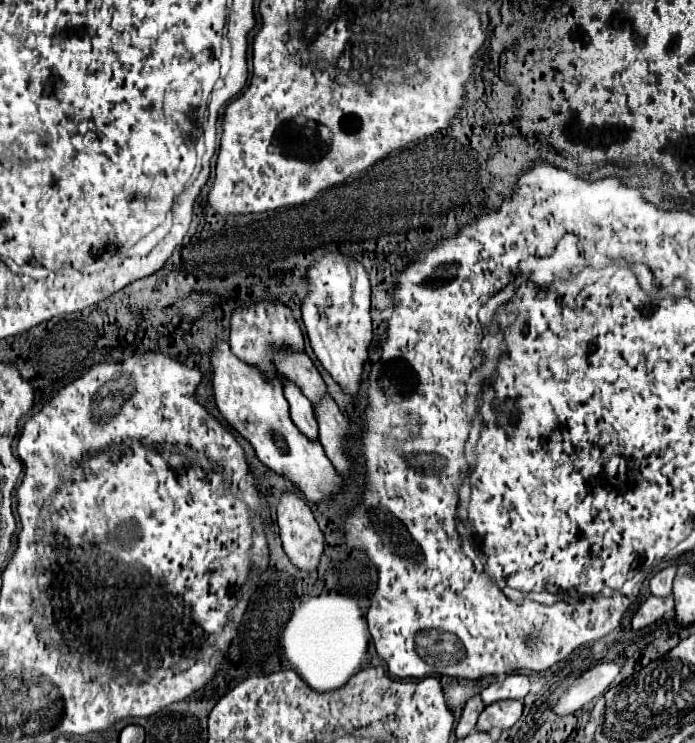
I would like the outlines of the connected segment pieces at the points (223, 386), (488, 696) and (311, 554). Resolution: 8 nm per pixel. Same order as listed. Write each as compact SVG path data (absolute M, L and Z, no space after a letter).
M216 341L208 359L214 371L212 389L218 411L254 447L258 459L278 475L284 475L286 479L296 483L300 487L300 493L308 501L316 503L328 495L338 493L342 485L340 475L326 457L322 443L302 435L290 419L288 401L284 399L278 377L268 377L256 365L238 359L230 351L230 345L226 341Z
M512 673L506 675L506 679L498 679L488 687L484 687L480 695L482 701L490 705L492 701L500 701L500 699L524 699L528 691L530 691L530 679L526 675Z
M284 491L276 509L280 539L286 555L304 571L316 569L324 551L324 535L314 521L308 503L298 493Z

